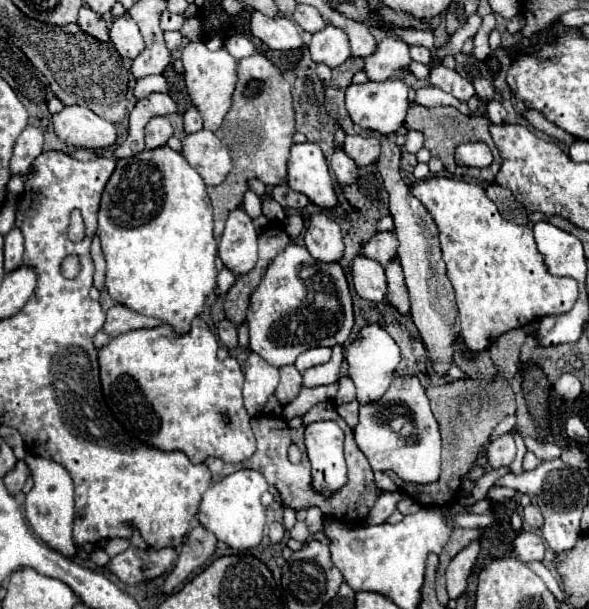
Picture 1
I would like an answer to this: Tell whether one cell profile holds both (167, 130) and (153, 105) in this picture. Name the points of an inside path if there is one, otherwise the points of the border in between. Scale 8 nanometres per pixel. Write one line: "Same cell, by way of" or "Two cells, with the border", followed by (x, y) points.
Two cells, with the border (146, 148), (143, 144), (145, 127), (149, 119), (156, 116), (168, 116), (170, 118)

